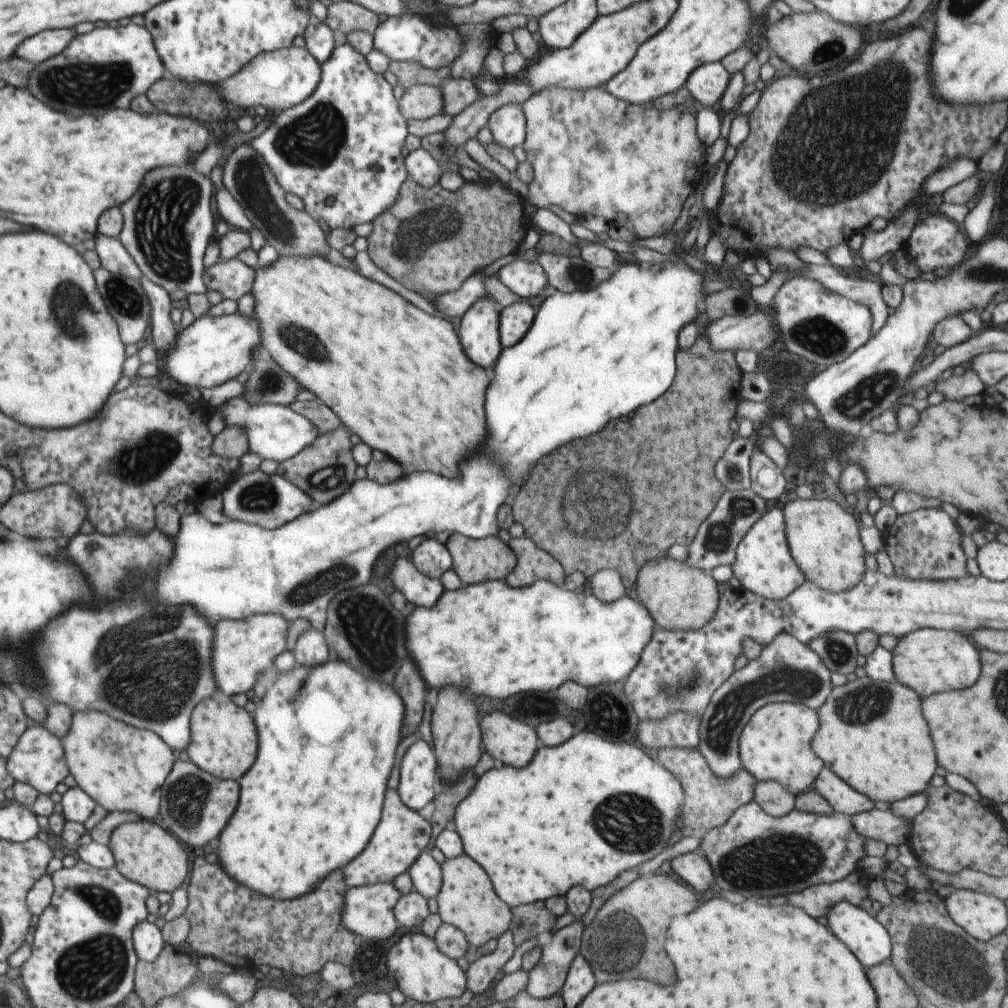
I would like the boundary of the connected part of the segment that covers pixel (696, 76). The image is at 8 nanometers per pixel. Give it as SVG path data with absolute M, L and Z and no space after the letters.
M720 61L706 63L690 74L685 88L701 108L713 107L723 98L730 76Z

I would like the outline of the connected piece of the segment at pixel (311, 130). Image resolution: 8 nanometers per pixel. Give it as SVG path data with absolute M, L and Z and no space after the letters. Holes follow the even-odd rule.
M345 40L337 43L334 49L328 62L321 64L320 83L314 93L300 104L276 114L266 130L249 144L266 162L278 186L286 195L300 196L304 200L304 210L316 222L326 222L330 228L354 229L355 225L372 223L396 202L400 186L409 179L402 157L409 132L393 87L384 76L373 72L366 57ZM327 198L334 198L334 202L326 204Z

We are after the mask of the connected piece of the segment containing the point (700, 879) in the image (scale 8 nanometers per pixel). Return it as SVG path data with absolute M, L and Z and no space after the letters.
M698 849L688 852L682 856L677 856L670 862L675 876L682 878L688 886L692 886L696 892L708 890L706 882L712 882L712 866L708 864L708 858L704 858L704 852Z

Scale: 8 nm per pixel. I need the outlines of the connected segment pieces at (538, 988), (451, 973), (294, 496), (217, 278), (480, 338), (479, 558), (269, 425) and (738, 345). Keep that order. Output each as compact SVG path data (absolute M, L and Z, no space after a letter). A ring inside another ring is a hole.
M582 918L558 930L552 942L542 949L538 964L531 970L527 991L537 999L547 999L561 992L572 961L580 953L583 936Z
M410 932L398 940L388 952L388 969L398 982L404 997L420 1003L434 1003L446 998L459 998L467 990L467 980L456 960L440 952L433 938Z
M261 469L238 475L224 491L220 491L223 498L224 514L228 514L230 520L242 520L256 524L266 530L276 530L292 520L296 520L300 514L312 510L312 498L304 494L298 486L288 482L276 474L264 474ZM292 500L292 502L290 502Z
M238 258L219 260L206 272L208 291L218 292L224 299L238 301L247 296L255 285L254 268L246 266Z
M490 298L471 304L458 328L460 346L472 364L492 369L503 350L499 334L500 307Z
M452 534L446 546L463 586L505 580L516 567L514 552L500 538L470 540L462 534Z
M239 395L234 398L230 398L217 408L217 413L221 413L225 428L232 428L232 426L238 426L240 430L246 432L248 436L248 448L249 451L255 453L264 461L277 461L279 464L289 460L300 453L300 450L304 450L306 446L311 446L312 442L319 438L320 432L312 426L312 422L309 422L304 416L297 414L290 407L284 406L284 404L268 404L268 402L251 402L250 399L244 398Z
M761 309L752 316L724 316L712 320L703 331L708 336L712 350L754 350L759 353L770 348L778 338L776 321L770 309Z

